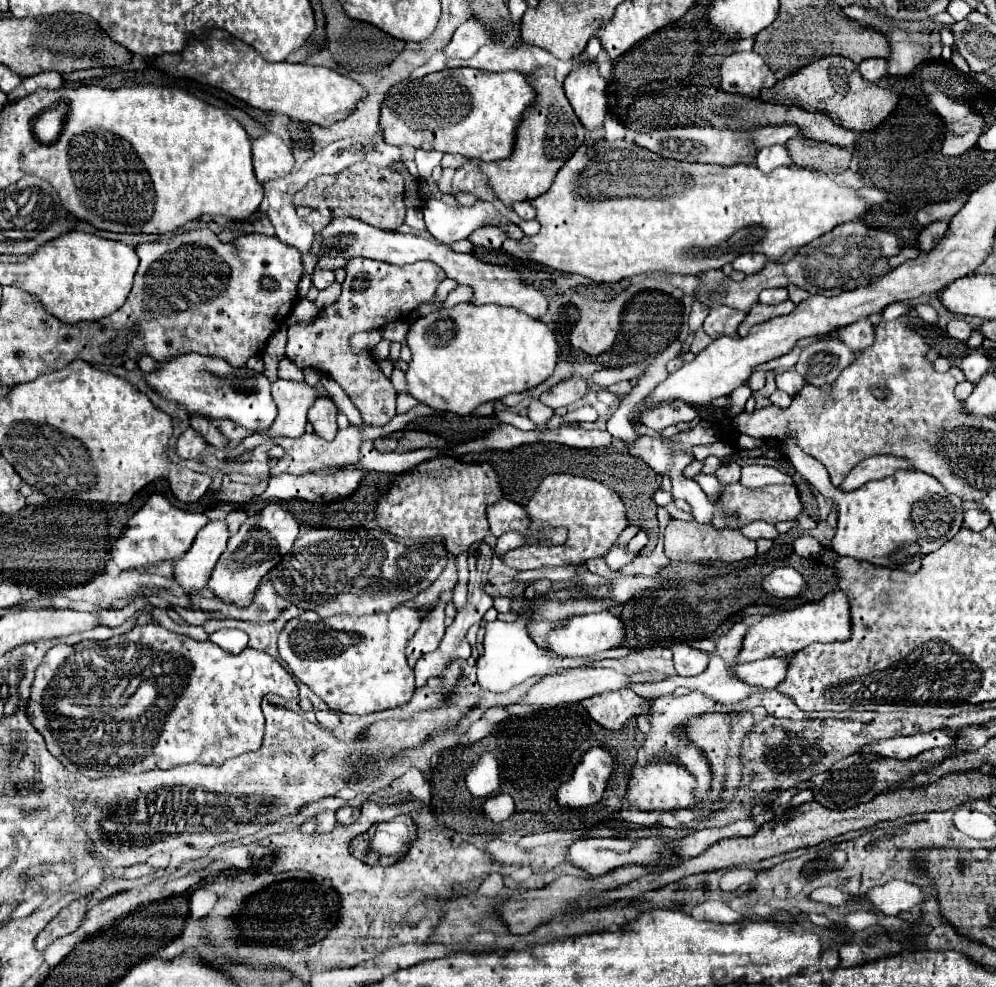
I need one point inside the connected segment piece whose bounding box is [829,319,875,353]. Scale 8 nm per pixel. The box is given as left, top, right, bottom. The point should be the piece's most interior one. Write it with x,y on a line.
859,336

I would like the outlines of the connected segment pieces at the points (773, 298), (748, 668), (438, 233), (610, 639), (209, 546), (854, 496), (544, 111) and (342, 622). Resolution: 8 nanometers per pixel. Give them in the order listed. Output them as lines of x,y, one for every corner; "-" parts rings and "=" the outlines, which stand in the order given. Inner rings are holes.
765,289
759,295
759,301
765,303
765,305
777,305
777,303
787,301
787,299
789,299
787,289
=
759,659
759,661
737,665
733,677
745,681
747,685
775,689
777,683
783,683
787,667
789,667
787,659
=
432,199
423,208
426,229
445,245
467,239
479,227
489,227
489,219
495,215
497,209
487,201
477,201
473,207
451,207
440,199
=
589,613
571,617
567,625
551,631
549,647
559,657
591,657
599,651
621,645
625,639
623,621
609,613
=
209,521
195,537
189,551
175,565
175,579
189,589
203,589
209,575
227,547
229,531
225,521
=
793,441
783,443
781,449
797,473
801,473
821,495
839,505
837,535
833,539
833,551
839,555
915,573
921,567
921,557
955,537
963,525
961,499
949,495
947,489
927,473
897,471
893,477
869,481
855,491
841,491
831,483
824,465
803,453
=
541,67
539,71
529,73
527,81
535,89
535,101
521,117
513,153
503,161
481,163
481,171
489,177
489,185
507,207
511,207
515,201
525,201
545,193
551,187
557,171
577,151
577,147
583,145
587,135
585,127
573,113
563,93
563,85
557,83
555,71
551,67
=
401,605
391,613
375,613
363,617
331,617
319,619
315,611
303,611
297,619
291,619
279,635
279,655
289,665
291,673
311,687
315,695
319,695
329,709
341,713
373,713
389,707
397,707
407,703
416,689
415,678
409,678
409,667
405,657
407,641
415,635
421,625
421,617
417,611

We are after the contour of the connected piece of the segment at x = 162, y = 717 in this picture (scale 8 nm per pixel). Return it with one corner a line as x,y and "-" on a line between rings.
157,623
147,625
135,625
131,631
123,635
115,635
105,641
83,641
77,645
57,645
53,647
47,657
43,659
41,667
37,669
33,687
31,687
31,703
27,707
27,715
31,725
43,735
47,749
53,757
57,757
67,771
77,771
81,775
87,775
89,779
103,779
113,777
117,773
143,773
151,769
171,769
183,763
201,763
201,765
223,765
227,759
239,757
249,751
257,751
263,739
263,711
261,711
261,695
265,693
277,693
281,697
297,697
299,689
293,681
293,677
267,653
257,649
245,649
239,655
231,655
223,651
219,645
211,641
195,641
185,635
177,635
167,631
165,627

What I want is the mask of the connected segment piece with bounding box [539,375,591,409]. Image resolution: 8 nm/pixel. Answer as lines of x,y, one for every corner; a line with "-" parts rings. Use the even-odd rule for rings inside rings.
571,375
563,381
559,381
557,385
553,385
549,391
541,393
541,401
551,407
551,409
559,409
559,407
567,407
575,401
579,401
583,395
587,395
591,391
587,379
579,377
579,375

